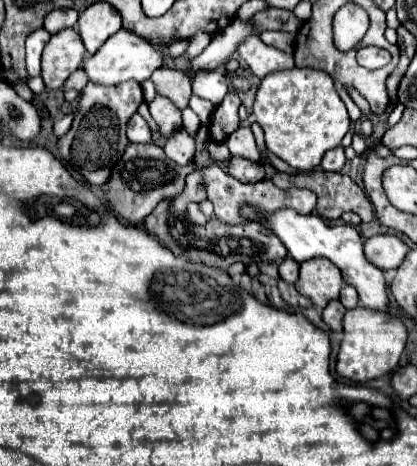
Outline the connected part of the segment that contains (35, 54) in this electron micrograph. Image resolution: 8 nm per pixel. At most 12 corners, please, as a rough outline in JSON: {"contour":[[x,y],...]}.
{"contour":[[47,29],[27,37],[27,71],[41,75],[41,53],[49,37]]}

